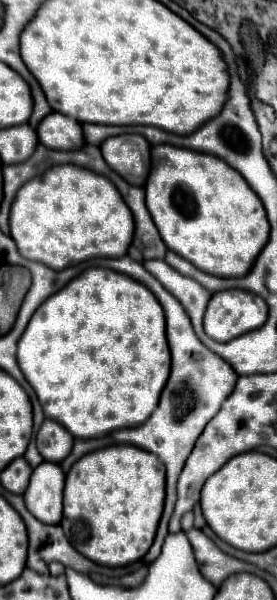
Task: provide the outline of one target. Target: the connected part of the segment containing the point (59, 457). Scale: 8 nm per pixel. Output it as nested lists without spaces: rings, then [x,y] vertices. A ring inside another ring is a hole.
[[[44,420],[42,428],[38,430],[36,444],[38,444],[38,450],[44,456],[44,460],[58,464],[70,454],[74,436],[66,428],[62,428],[62,424],[58,424],[54,420]]]

